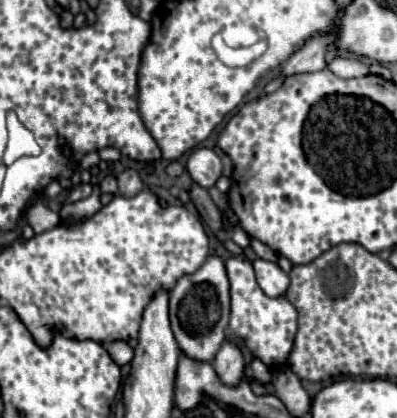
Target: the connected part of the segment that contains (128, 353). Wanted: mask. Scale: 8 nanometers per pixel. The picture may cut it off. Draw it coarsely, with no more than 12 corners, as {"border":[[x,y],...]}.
{"border":[[127,341],[105,345],[117,365],[131,363],[133,349]]}

